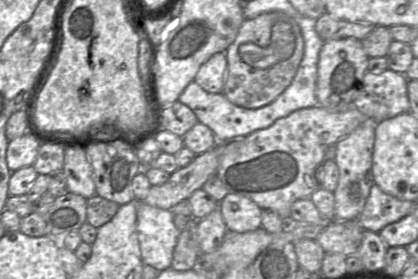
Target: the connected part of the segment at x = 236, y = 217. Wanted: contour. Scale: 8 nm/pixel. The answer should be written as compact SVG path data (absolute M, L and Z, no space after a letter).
M228 193L218 208L228 231L245 233L261 227L262 209L247 197Z

